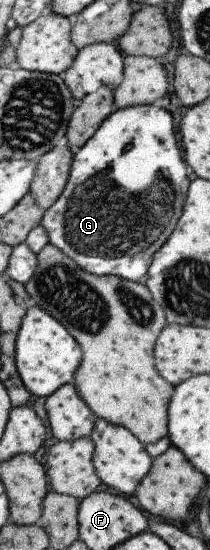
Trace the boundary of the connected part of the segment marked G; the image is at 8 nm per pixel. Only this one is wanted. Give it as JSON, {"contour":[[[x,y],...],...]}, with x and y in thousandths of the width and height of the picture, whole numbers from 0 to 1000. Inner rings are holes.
{"contour":[[[710,189],[600,195],[543,202],[510,216],[471,225],[471,233],[452,236],[452,244],[414,255],[414,260],[395,262],[395,267],[381,267],[348,280],[338,309],[329,309],[329,320],[300,349],[281,353],[281,360],[262,364],[262,369],[243,371],[243,376],[210,384],[190,400],[190,411],[224,425],[229,444],[243,444],[252,451],[271,451],[281,458],[300,458],[305,465],[348,473],[357,482],[386,487],[395,495],[414,495],[414,498],[452,502],[567,502],[567,509],[681,515],[700,502],[700,487],[710,487],[719,465],[733,465],[738,458],[795,438],[814,422],[833,418],[843,400],[852,400],[862,382],[871,382],[871,367],[881,367],[905,331],[900,324],[890,324],[895,300],[862,287],[862,280],[871,280],[871,273],[852,265],[852,251],[833,247],[819,211],[781,196]]]}

